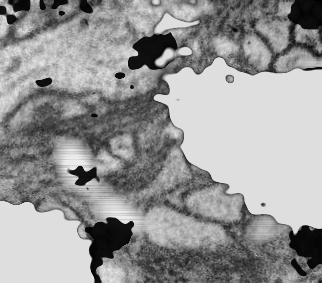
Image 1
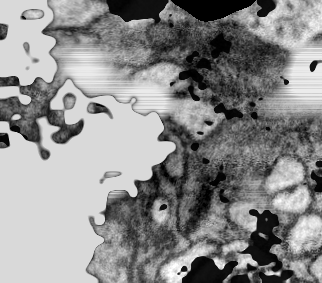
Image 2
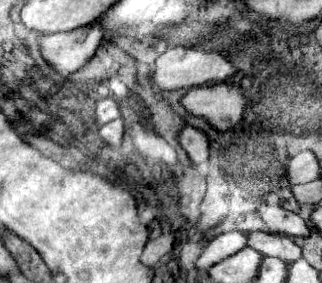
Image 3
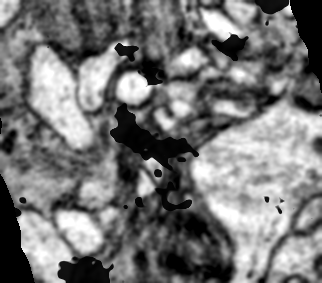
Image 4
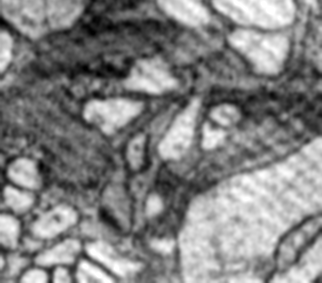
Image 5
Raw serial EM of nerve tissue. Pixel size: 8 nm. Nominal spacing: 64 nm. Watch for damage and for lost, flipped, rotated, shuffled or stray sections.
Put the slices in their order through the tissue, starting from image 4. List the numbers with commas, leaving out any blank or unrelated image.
4, 1, 3, 5, 2

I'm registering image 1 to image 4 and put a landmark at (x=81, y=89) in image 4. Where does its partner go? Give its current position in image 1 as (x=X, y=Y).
(x=216, y=223)

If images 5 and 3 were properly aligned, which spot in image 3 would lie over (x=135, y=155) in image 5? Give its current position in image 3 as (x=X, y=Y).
(x=188, y=157)

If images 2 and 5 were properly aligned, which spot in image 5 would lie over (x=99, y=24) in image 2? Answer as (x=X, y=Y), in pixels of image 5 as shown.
(x=233, y=24)

